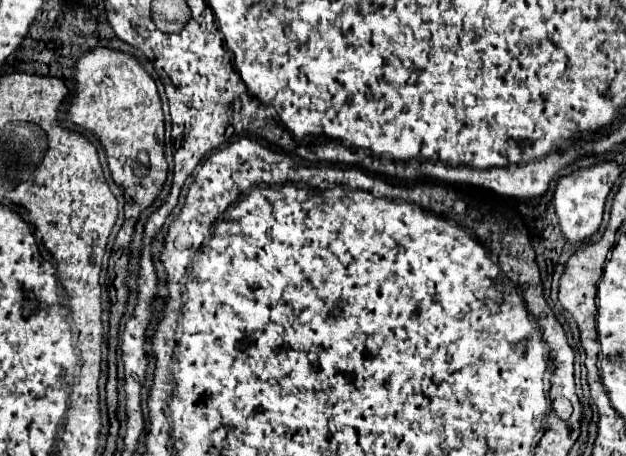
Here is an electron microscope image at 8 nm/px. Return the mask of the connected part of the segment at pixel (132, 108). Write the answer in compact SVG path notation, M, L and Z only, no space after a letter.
M106 47L90 49L74 63L74 81L76 89L66 113L74 125L98 137L106 151L112 179L124 189L126 219L114 239L112 251L126 251L138 215L152 205L168 175L164 157L164 115L156 83L132 55Z

